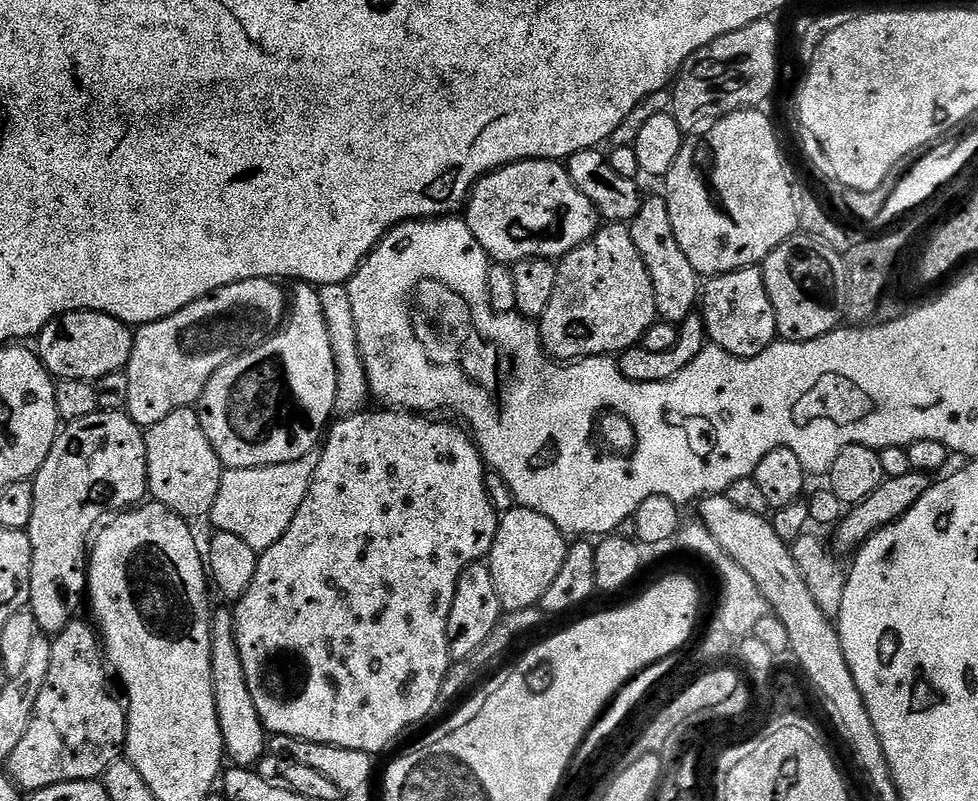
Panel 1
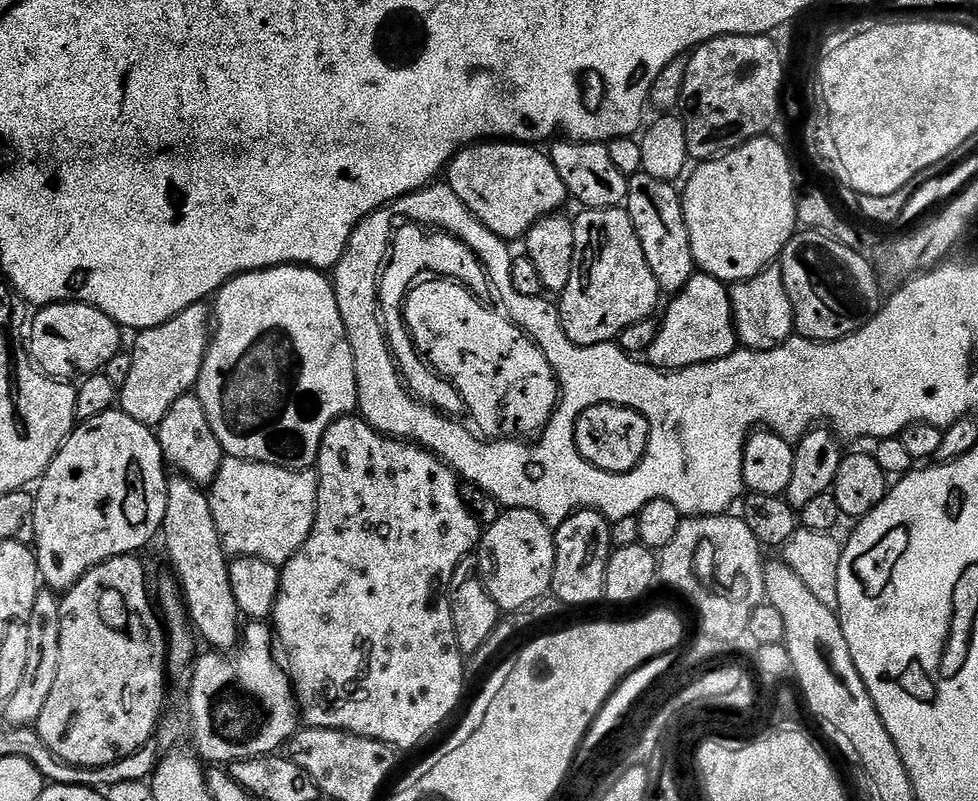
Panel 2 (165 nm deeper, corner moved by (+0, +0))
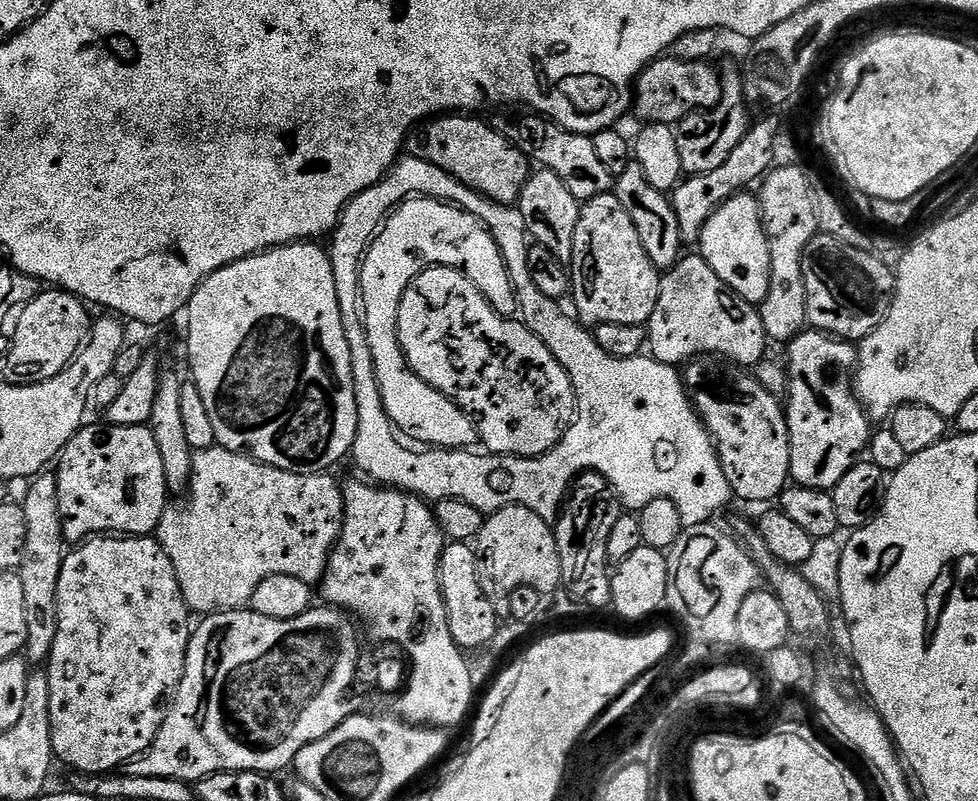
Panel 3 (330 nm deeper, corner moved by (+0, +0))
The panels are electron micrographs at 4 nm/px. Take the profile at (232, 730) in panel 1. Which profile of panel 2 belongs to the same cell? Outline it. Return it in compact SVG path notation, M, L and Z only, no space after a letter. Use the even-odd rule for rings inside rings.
M179 474L168 478L163 540L195 635L199 639L201 636L208 643L207 647L217 652L235 648L242 639L242 617L230 586L230 557L220 541L218 526L214 526L214 510L210 510L208 492Z

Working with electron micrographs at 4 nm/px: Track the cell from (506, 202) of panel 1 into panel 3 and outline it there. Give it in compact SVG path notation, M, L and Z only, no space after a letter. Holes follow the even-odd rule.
M445 114L421 123L408 133L407 155L438 166L445 174L458 178L458 182L462 182L467 188L486 197L487 200L493 200L499 204L515 205L519 201L520 191L524 189L524 184L530 175L529 157L525 156L522 149L508 141L508 137L503 132L497 130L493 125L492 129L490 125L483 124L482 121L476 119L480 118L472 114Z

